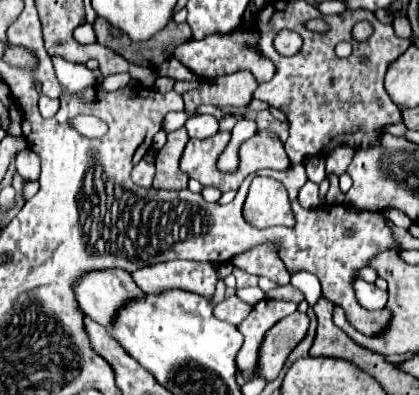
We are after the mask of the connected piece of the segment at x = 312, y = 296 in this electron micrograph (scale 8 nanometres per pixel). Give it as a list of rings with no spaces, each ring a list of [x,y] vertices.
[[[299,272],[297,276],[291,276],[291,284],[297,286],[305,294],[305,300],[311,308],[317,304],[319,296],[321,296],[321,286],[319,286],[319,280],[313,274]]]

